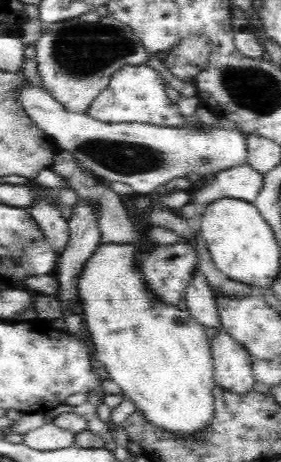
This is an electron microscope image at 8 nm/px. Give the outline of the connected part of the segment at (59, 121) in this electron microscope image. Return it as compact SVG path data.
M34 85L18 90L18 102L45 134L70 151L82 166L111 182L129 184L135 195L161 192L167 182L187 178L191 186L204 185L205 176L241 166L247 160L245 135L235 129L164 127L140 122L101 122L82 111L71 111Z

